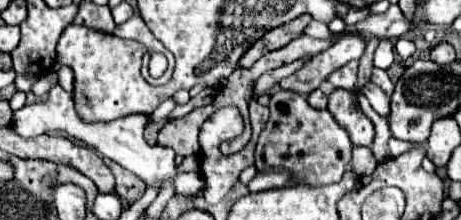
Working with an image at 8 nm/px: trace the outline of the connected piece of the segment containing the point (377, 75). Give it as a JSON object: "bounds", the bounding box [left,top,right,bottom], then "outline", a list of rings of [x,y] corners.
{"bounds":[371,67,395,96],"outline":[[[374,67],[374,70],[372,71],[371,80],[373,83],[382,88],[382,90],[384,90],[384,92],[388,96],[392,95],[395,85],[393,84],[385,70]]]}

